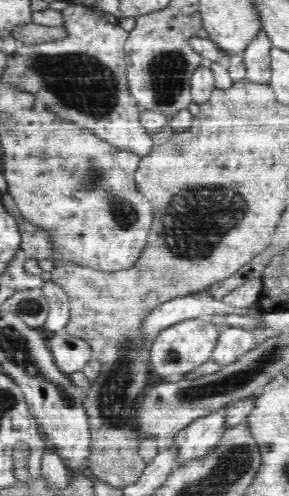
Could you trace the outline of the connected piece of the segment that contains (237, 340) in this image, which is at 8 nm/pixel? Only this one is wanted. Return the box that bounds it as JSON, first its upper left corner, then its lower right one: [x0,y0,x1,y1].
[212,327,258,366]

